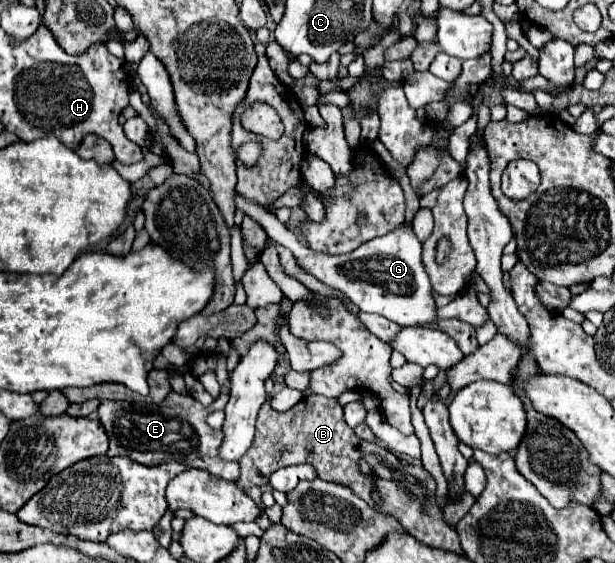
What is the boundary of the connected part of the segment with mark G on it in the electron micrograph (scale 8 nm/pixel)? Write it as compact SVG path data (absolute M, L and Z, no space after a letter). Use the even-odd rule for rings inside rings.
M235 195L235 207L241 209L245 215L249 215L253 221L259 221L259 225L263 225L267 235L275 239L279 245L287 247L303 269L307 269L325 285L343 291L361 311L383 315L401 327L415 327L437 319L429 277L421 263L421 241L415 237L411 225L409 227L401 225L399 229L383 237L363 243L351 253L331 257L325 253L309 251L303 243L297 241L293 233L285 229L285 225L275 217L275 213L267 211L267 207L247 201L241 195Z

